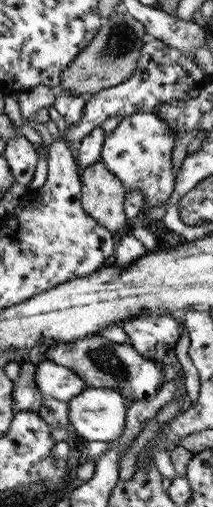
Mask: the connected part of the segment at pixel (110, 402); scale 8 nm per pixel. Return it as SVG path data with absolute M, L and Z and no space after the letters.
M87 387L72 397L68 404L68 422L76 433L89 441L114 441L124 431L127 401L118 391L98 387Z

